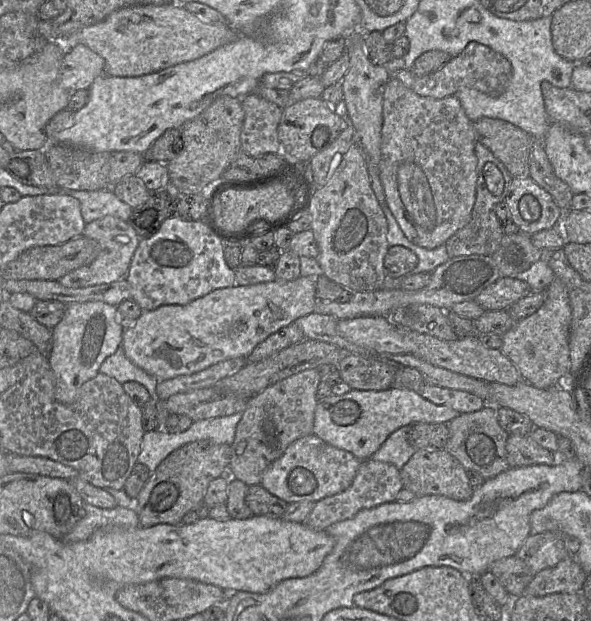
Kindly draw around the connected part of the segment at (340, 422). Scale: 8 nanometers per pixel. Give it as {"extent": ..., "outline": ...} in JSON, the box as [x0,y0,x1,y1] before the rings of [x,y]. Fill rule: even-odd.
{"extent":[313,387,459,460],"outline":[[[391,387],[377,391],[351,389],[343,395],[319,400],[315,409],[313,434],[333,447],[366,460],[377,452],[391,433],[401,427],[414,423],[448,423],[459,415],[459,412],[436,405],[408,388]]]}

